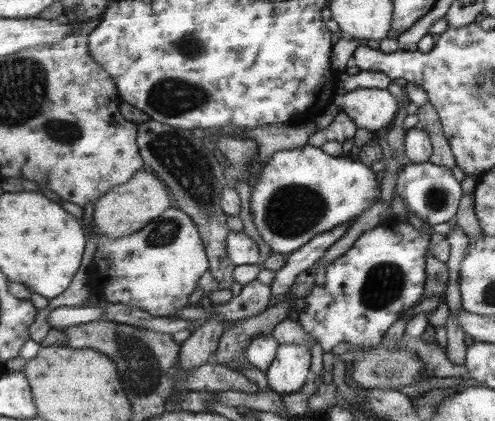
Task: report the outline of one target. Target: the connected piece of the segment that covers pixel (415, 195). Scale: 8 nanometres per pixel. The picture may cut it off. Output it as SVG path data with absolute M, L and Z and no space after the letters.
M430 162L408 164L402 172L396 175L395 189L405 202L407 210L432 226L452 220L458 210L460 196L462 196L462 186L452 174L452 170Z

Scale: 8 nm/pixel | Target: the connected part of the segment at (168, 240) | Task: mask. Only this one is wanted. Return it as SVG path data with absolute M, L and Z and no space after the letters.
M173 205L162 215L151 220L136 235L122 236L122 238L108 238L102 235L98 240L91 266L94 266L93 269L98 276L106 280L100 294L103 298L109 302L122 302L140 308L152 316L166 317L190 304L188 297L196 290L200 277L210 268L210 258L199 236L198 225L183 209Z

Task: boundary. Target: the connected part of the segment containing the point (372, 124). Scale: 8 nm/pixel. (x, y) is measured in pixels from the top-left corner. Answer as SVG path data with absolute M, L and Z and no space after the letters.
M359 88L352 92L338 94L334 104L354 121L358 129L374 133L383 133L398 110L396 98L388 90Z

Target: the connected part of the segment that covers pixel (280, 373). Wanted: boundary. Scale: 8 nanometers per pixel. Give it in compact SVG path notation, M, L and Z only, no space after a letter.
M279 344L274 360L264 372L274 392L290 394L304 387L310 374L310 348L297 344Z

